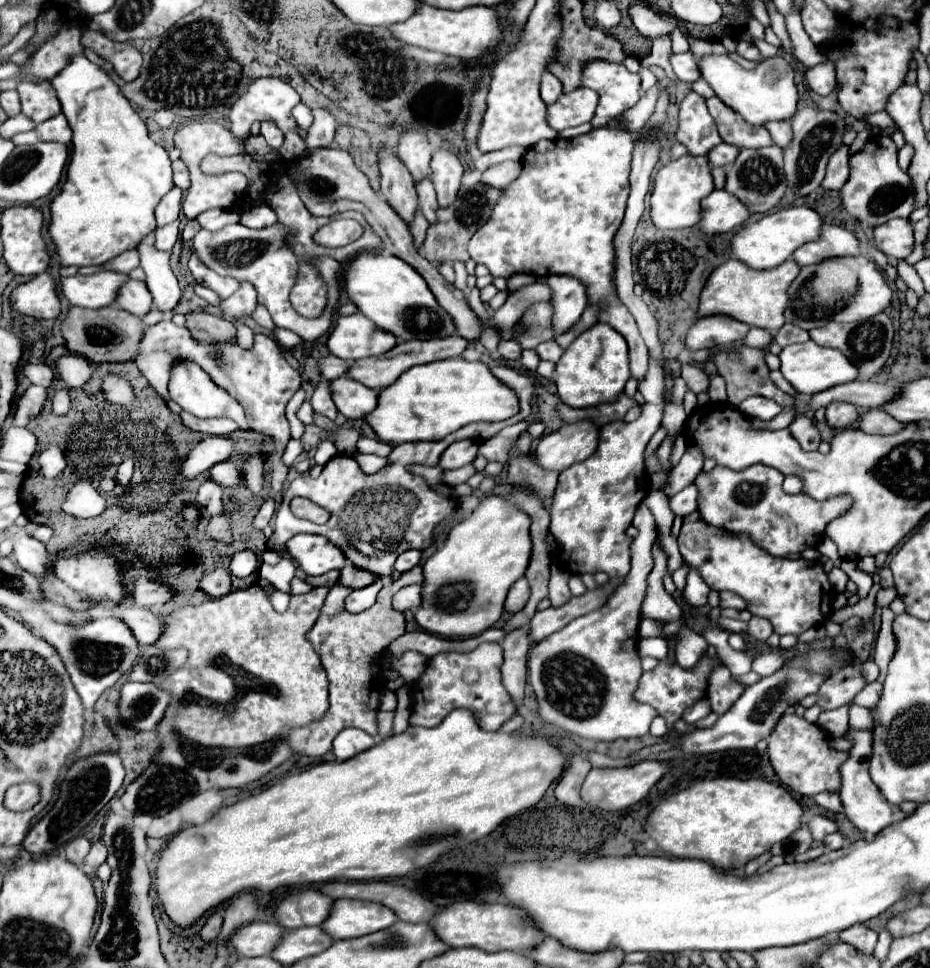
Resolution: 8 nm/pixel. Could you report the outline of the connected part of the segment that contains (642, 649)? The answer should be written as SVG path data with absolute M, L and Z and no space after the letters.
M638 639L638 657L654 657L658 661L666 659L668 645L664 639Z

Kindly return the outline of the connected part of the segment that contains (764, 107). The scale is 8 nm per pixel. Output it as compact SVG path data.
M704 55L704 57L698 57L698 67L700 67L700 77L714 89L714 93L728 107L740 113L746 123L764 125L772 119L776 121L792 119L796 113L798 91L794 85L794 67L782 57L764 59L756 65L756 69L748 71L748 69L742 69L728 55Z

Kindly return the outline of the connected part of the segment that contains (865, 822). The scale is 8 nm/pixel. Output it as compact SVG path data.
M848 729L844 735L848 741L852 741L852 747L848 751L848 759L840 765L840 775L842 775L842 787L840 787L840 799L846 817L866 835L874 837L878 831L884 827L902 821L906 813L900 811L900 807L888 803L880 789L872 783L868 775L868 763L870 763L870 753L872 753L872 733L870 731L860 731L860 729Z

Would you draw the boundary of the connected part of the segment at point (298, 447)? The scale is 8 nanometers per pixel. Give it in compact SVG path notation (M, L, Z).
M292 438L289 442L289 450L287 450L287 457L285 456L285 461L287 466L291 467L296 459L303 453L303 445L300 439Z

